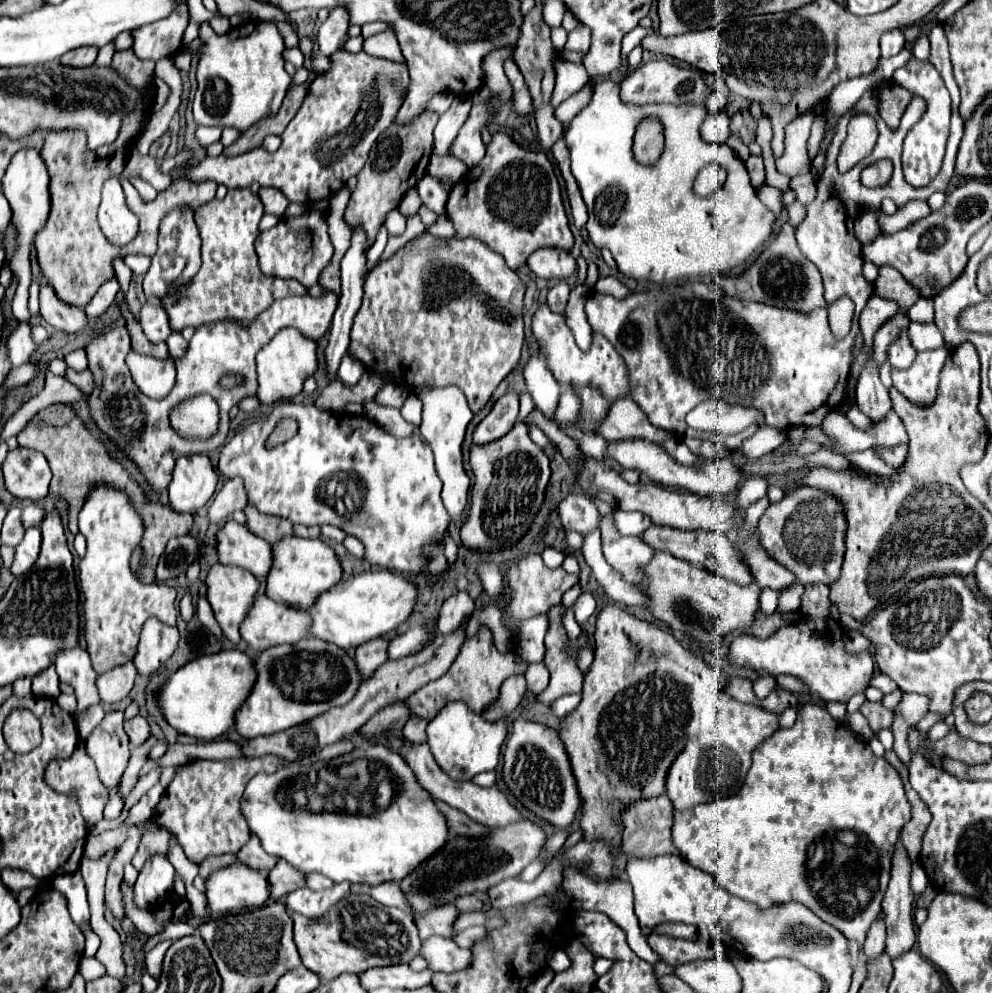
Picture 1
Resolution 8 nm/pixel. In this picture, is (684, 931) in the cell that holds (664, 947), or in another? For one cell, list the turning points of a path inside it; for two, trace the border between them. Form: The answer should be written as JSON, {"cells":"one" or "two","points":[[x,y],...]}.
{"cells":"two","points":[[652,934],[658,936],[677,938],[681,940],[698,939]]}

